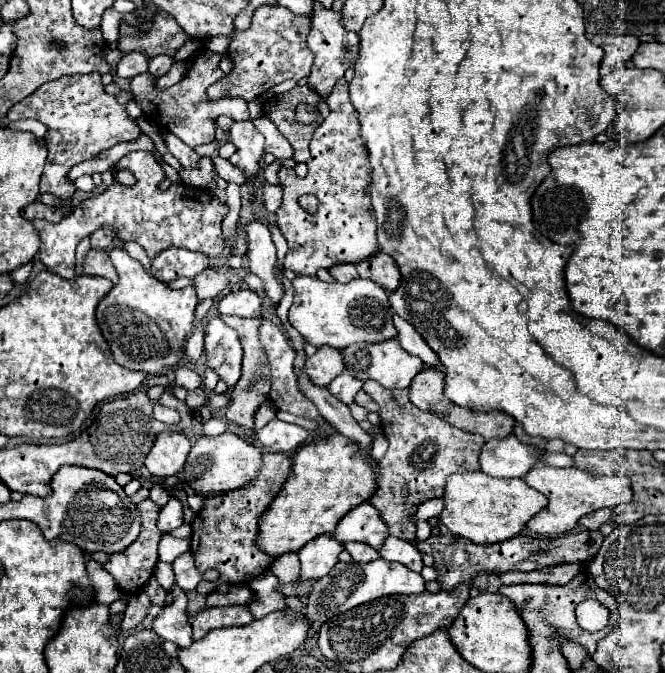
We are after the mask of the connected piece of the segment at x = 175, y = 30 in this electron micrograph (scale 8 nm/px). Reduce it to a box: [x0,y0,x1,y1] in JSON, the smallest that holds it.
[119,12,191,56]

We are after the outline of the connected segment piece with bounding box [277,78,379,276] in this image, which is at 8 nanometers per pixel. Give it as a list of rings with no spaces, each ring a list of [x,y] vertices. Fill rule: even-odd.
[[[341,78],[333,92],[327,96],[327,106],[329,106],[329,116],[321,122],[321,126],[313,132],[309,150],[311,156],[307,160],[307,176],[299,178],[294,169],[281,167],[279,178],[283,182],[283,204],[277,210],[277,224],[289,244],[289,252],[285,256],[283,266],[293,270],[295,274],[305,274],[305,276],[315,276],[317,270],[321,268],[331,268],[333,264],[341,262],[359,262],[369,258],[373,252],[377,252],[377,236],[375,236],[375,220],[371,214],[371,204],[369,204],[369,180],[371,180],[371,170],[369,168],[369,152],[365,152],[365,140],[361,140],[359,134],[359,122],[357,122],[357,110],[353,108],[349,100],[349,82]],[[301,194],[313,194],[319,198],[319,210],[317,214],[305,212],[299,204],[297,198]]]

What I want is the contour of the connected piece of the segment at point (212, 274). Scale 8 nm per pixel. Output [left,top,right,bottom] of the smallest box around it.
[193,270,229,300]

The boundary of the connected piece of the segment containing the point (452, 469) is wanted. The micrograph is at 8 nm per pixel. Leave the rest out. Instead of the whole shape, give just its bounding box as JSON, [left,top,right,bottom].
[363,380,485,542]

